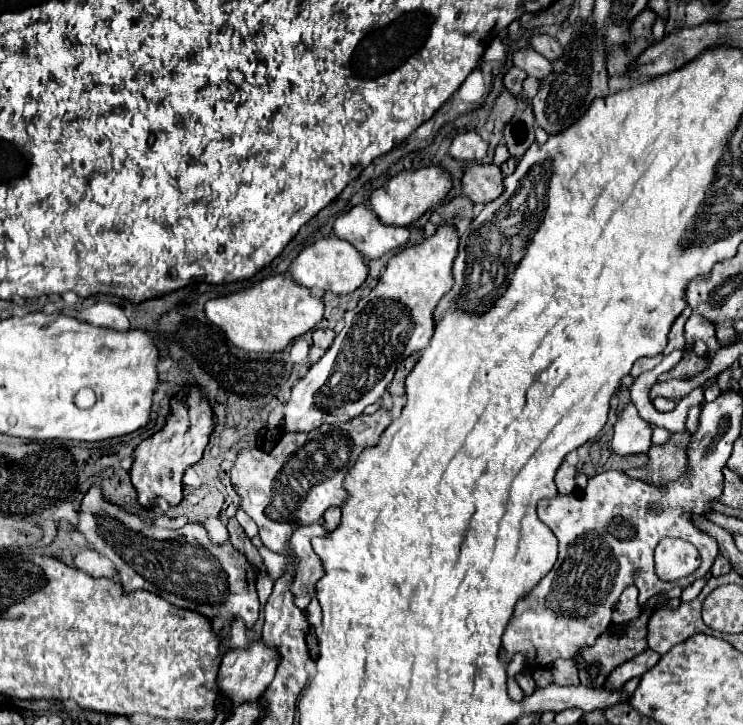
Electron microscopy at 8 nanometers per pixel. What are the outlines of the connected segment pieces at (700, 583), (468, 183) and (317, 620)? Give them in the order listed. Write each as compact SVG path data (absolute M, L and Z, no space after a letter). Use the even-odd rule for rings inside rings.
M701 578L694 581L690 586L682 591L681 600L684 602L692 601L699 595L705 585L705 579Z
M473 163L465 169L461 185L463 195L467 195L477 205L485 205L495 201L503 193L503 173L493 163Z
M311 599L309 607L307 607L307 619L315 629L321 627L321 605L317 599Z

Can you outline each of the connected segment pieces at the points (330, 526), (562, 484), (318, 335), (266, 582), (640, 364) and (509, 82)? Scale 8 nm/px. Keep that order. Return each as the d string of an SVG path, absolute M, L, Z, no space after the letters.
M339 507L327 509L327 511L321 515L321 519L319 519L319 523L321 523L327 531L335 531L337 525L339 525L339 521L341 521L341 509L339 509Z
M563 463L563 465L559 467L555 483L557 483L557 489L559 489L561 495L571 495L571 493L575 491L575 487L577 487L577 485L575 485L575 475L577 475L577 471L575 471L573 465Z
M317 329L313 333L313 345L315 347L321 347L321 349L327 349L335 339L335 333L331 329Z
M263 577L263 579L259 579L259 581L257 581L257 595L259 595L261 605L265 605L265 603L267 603L269 595L271 595L271 589L273 589L273 581L271 581L269 577Z
M663 355L638 359L634 363L630 375L632 375L634 378L637 378L639 375L645 373L645 371L653 370L657 366L657 363L661 361L661 359L663 359Z
M513 67L507 75L505 75L505 79L503 79L503 83L505 83L505 87L513 93L513 95L519 95L521 91L523 91L523 81L527 79L527 75L523 73L523 71L519 71L517 67Z

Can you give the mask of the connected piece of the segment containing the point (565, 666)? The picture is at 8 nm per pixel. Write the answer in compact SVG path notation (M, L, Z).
M557 659L547 669L553 673L553 685L579 685L577 669L571 659Z

